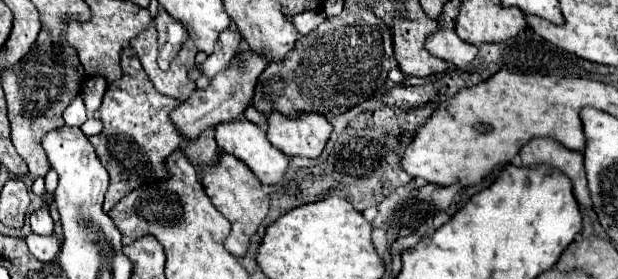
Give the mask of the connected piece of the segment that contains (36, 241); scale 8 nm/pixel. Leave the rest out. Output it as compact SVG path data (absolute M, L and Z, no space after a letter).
M29 234L25 238L31 254L41 260L41 262L51 262L57 254L59 254L59 240L57 236L37 236L37 234Z

